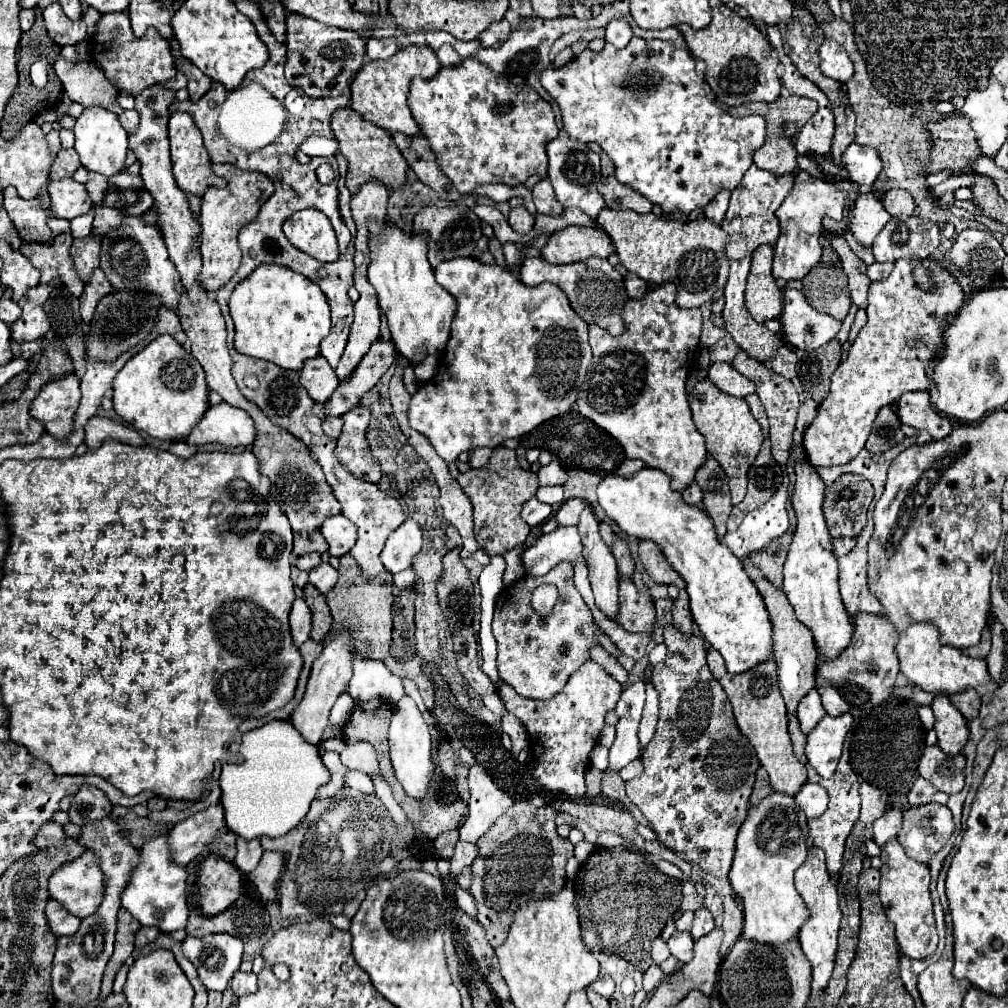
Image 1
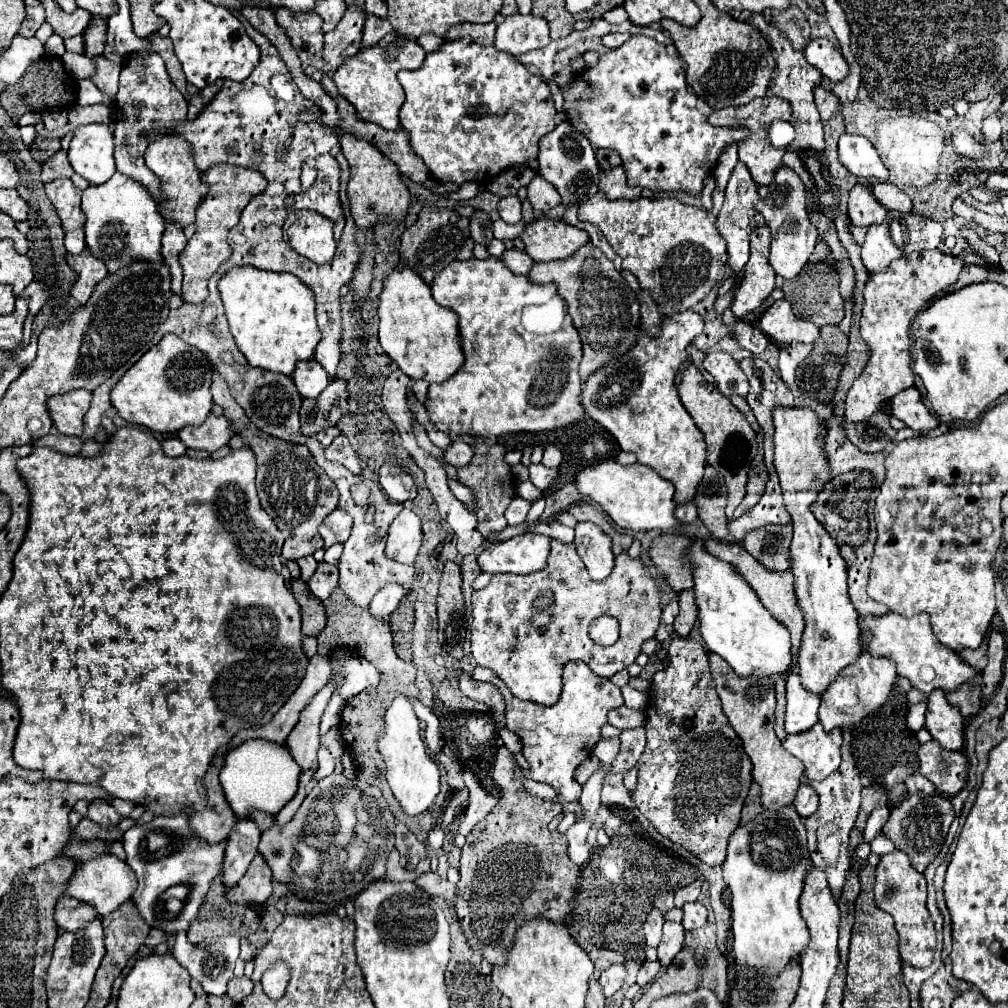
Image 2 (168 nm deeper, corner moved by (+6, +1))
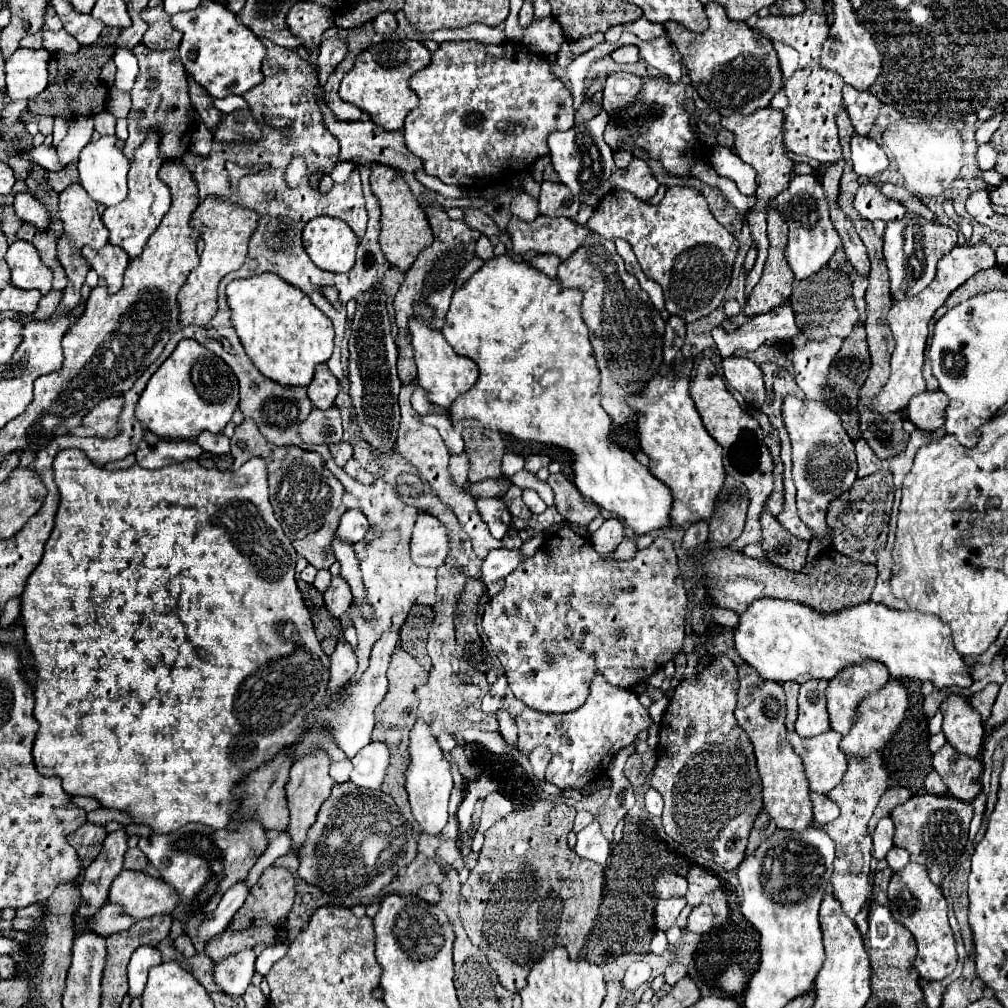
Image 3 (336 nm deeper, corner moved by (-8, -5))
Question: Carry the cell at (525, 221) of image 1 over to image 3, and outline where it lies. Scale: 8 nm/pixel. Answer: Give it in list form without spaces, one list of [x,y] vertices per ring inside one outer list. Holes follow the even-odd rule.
[[[518,192],[514,198],[512,198],[512,214],[530,222],[538,216],[538,204],[536,200],[528,194],[528,192]]]

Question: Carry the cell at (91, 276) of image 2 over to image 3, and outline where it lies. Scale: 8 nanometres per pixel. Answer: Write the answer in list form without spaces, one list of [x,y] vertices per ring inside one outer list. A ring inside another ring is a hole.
[[[106,244],[100,250],[84,248],[82,254],[92,264],[92,268],[98,272],[98,276],[108,282],[110,294],[114,294],[118,288],[122,288],[122,274],[130,262],[130,256],[120,246]]]

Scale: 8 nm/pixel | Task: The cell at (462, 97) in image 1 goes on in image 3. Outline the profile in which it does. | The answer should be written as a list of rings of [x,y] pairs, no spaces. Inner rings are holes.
[[[476,40],[442,42],[440,48],[436,52],[432,52],[432,62],[410,78],[410,88],[418,96],[418,106],[414,110],[410,110],[406,120],[404,120],[404,130],[402,130],[404,144],[406,144],[406,148],[412,150],[412,154],[416,154],[424,162],[424,172],[430,174],[430,176],[440,178],[444,184],[456,184],[456,186],[462,186],[462,188],[470,188],[470,184],[476,184],[476,182],[480,182],[482,178],[486,178],[490,174],[500,172],[500,174],[508,176],[508,172],[526,168],[536,158],[548,154],[546,138],[548,138],[550,132],[570,130],[574,126],[574,108],[572,108],[570,90],[552,74],[550,62],[546,58],[542,58],[540,54],[534,54],[532,50],[526,50],[522,46],[522,42],[504,42],[504,44],[484,44],[484,42],[476,42]]]

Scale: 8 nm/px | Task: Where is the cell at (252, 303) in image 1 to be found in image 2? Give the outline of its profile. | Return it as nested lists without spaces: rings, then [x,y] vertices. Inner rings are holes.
[[[238,266],[218,282],[218,290],[230,332],[250,366],[290,376],[296,362],[310,360],[314,356],[314,348],[320,342],[314,310],[316,300],[312,290],[296,276],[258,270],[254,266]]]

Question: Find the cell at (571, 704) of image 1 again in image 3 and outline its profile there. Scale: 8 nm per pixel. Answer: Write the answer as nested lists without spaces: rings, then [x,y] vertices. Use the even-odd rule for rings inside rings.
[[[504,676],[496,680],[490,692],[482,700],[482,710],[496,716],[496,710],[506,710],[518,726],[518,750],[528,756],[536,746],[546,746],[552,752],[552,760],[546,768],[546,782],[558,788],[584,788],[590,780],[608,770],[610,760],[618,750],[632,744],[638,732],[650,726],[648,710],[638,702],[638,696],[630,690],[610,686],[602,676],[596,676],[590,684],[590,696],[580,710],[568,714],[544,714],[530,710],[520,702]]]

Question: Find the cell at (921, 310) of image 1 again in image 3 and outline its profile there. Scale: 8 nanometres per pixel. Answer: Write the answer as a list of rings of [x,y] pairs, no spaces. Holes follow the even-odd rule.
[[[978,242],[974,246],[964,244],[956,246],[950,254],[938,260],[936,268],[936,278],[922,290],[916,298],[904,298],[904,300],[894,300],[890,312],[888,312],[888,324],[896,340],[896,350],[892,354],[892,372],[888,384],[882,388],[882,392],[872,400],[872,410],[880,414],[890,414],[890,412],[900,412],[908,406],[910,398],[924,392],[926,384],[922,378],[922,366],[924,366],[924,348],[928,340],[928,324],[934,316],[934,312],[946,302],[946,298],[962,286],[970,276],[974,276],[980,270],[992,268],[996,264],[996,254],[994,248],[986,242]]]

